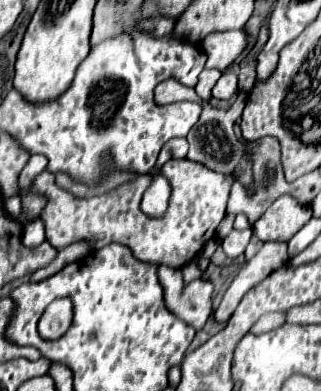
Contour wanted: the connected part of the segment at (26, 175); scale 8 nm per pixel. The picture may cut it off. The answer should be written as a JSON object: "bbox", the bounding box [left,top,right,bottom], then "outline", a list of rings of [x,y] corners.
{"bbox":[20,154,46,188],"outline":[[[32,154],[30,160],[26,162],[26,166],[24,166],[22,172],[20,172],[22,188],[28,188],[28,186],[30,186],[30,180],[32,180],[38,172],[42,172],[44,168],[46,168],[46,156],[42,156],[42,154]]]}

